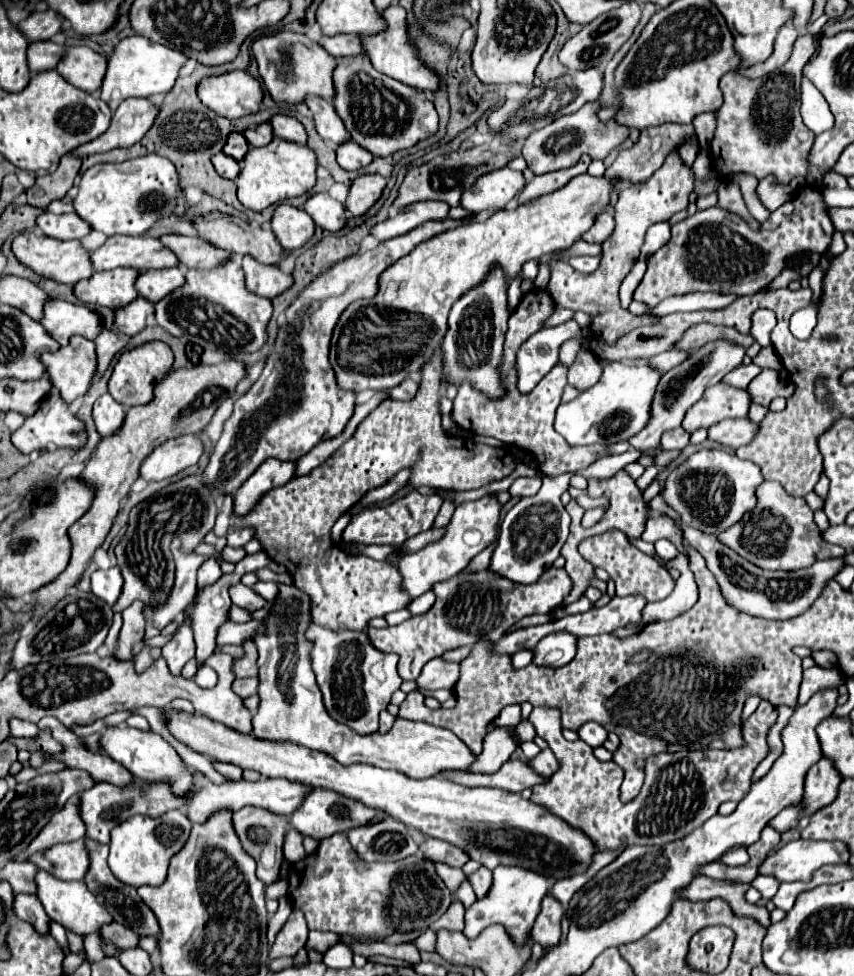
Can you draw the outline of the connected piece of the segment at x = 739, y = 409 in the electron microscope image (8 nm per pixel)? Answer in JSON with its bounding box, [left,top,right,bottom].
[683,382,751,434]

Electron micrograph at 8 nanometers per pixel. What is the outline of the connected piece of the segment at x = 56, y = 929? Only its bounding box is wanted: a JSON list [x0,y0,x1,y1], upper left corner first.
[50,921,69,955]

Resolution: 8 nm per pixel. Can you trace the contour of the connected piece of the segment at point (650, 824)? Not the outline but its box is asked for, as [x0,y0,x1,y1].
[529,700,777,850]

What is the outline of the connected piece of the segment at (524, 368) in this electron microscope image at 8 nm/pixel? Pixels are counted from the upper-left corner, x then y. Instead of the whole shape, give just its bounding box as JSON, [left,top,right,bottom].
[517,320,583,394]

